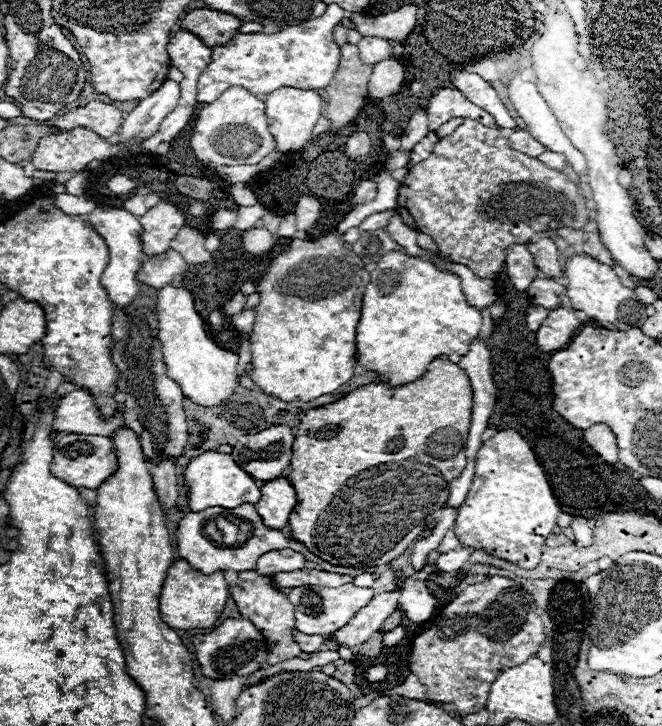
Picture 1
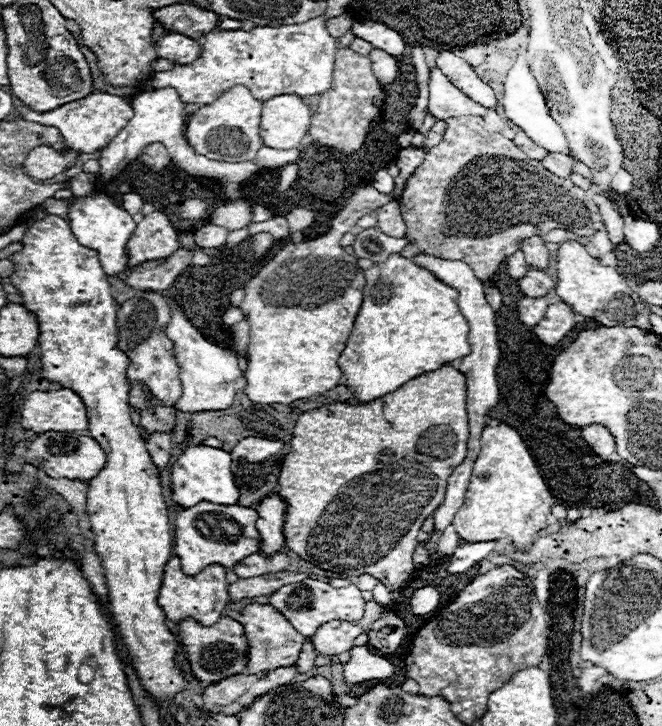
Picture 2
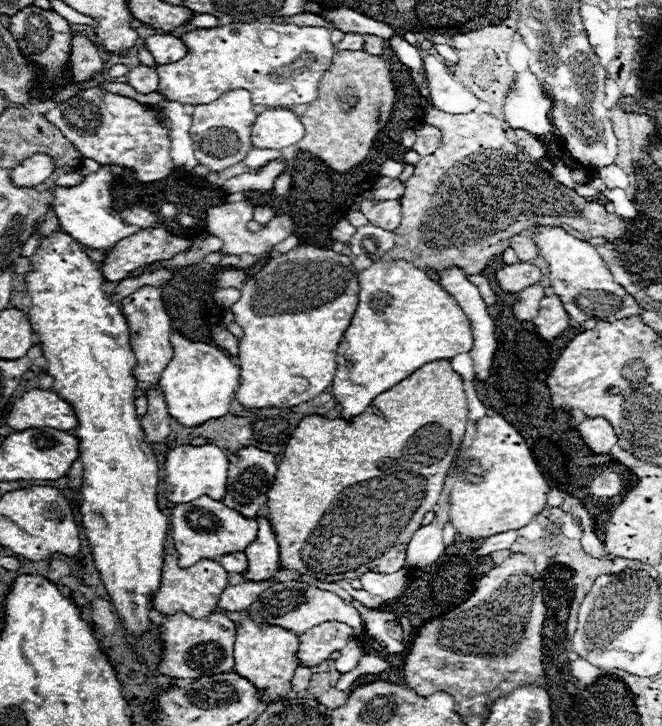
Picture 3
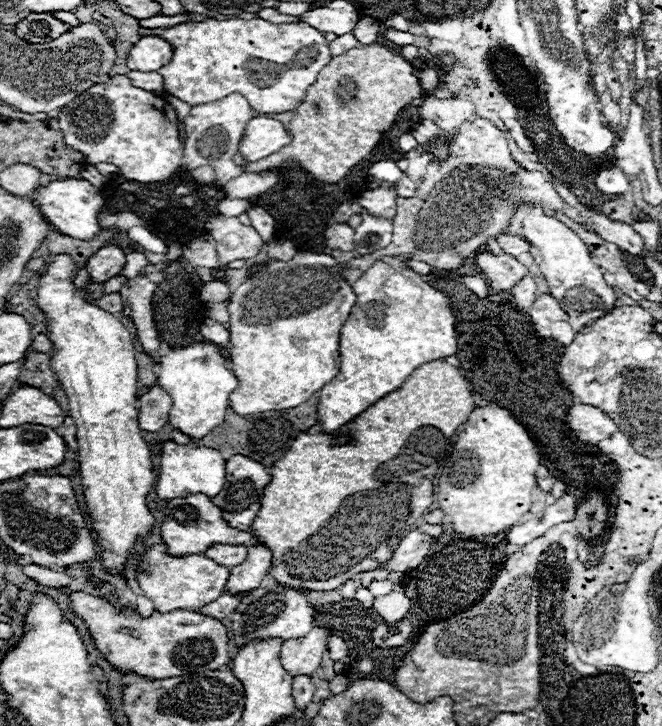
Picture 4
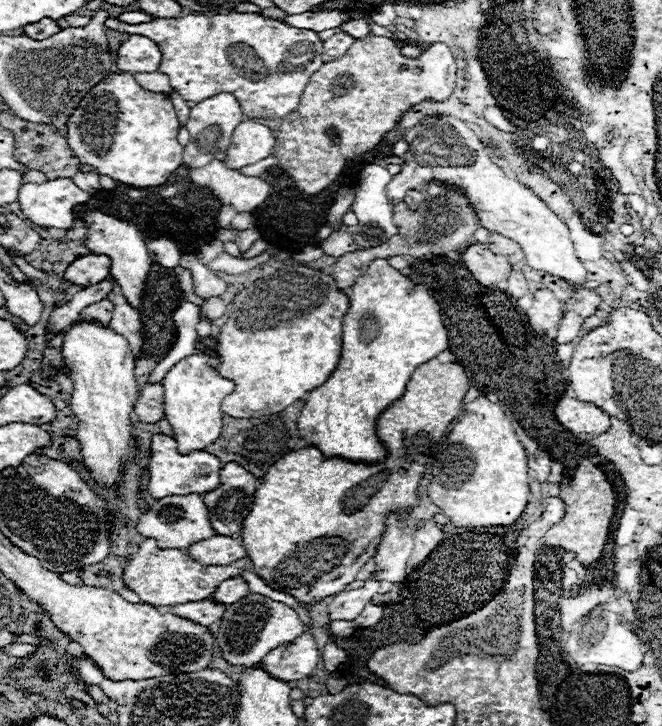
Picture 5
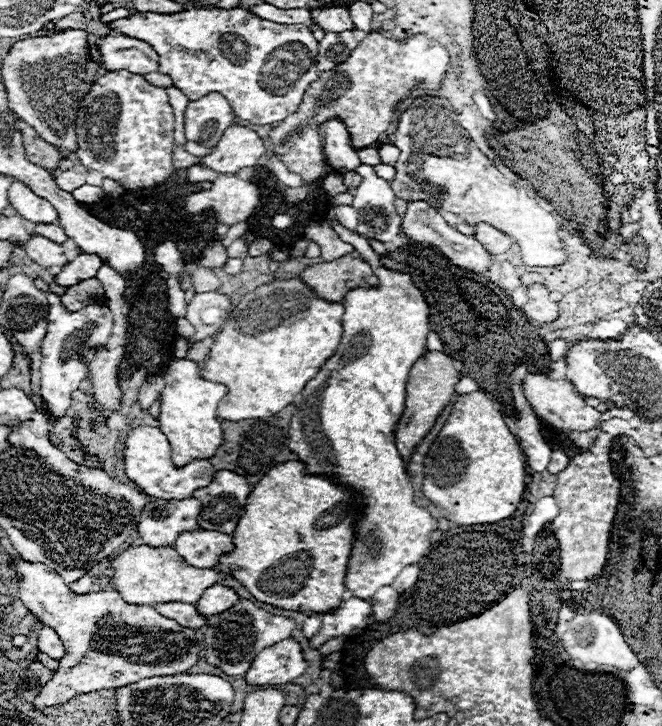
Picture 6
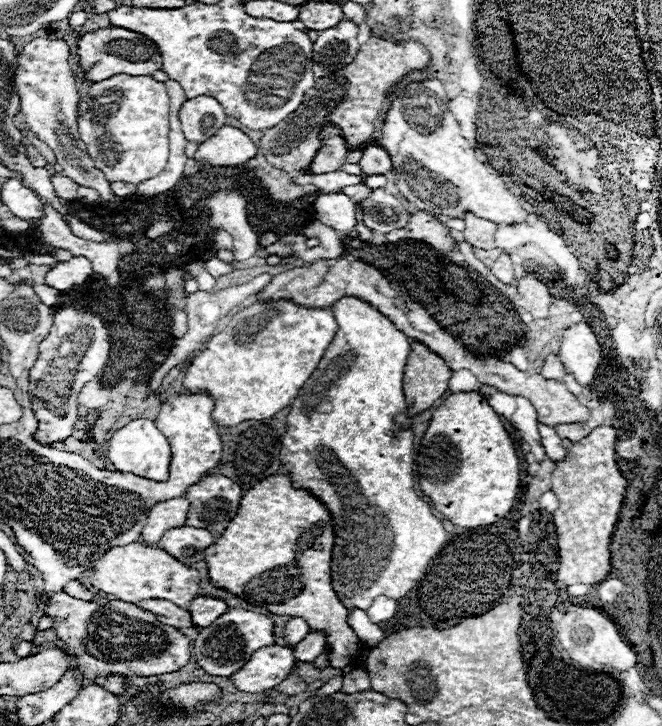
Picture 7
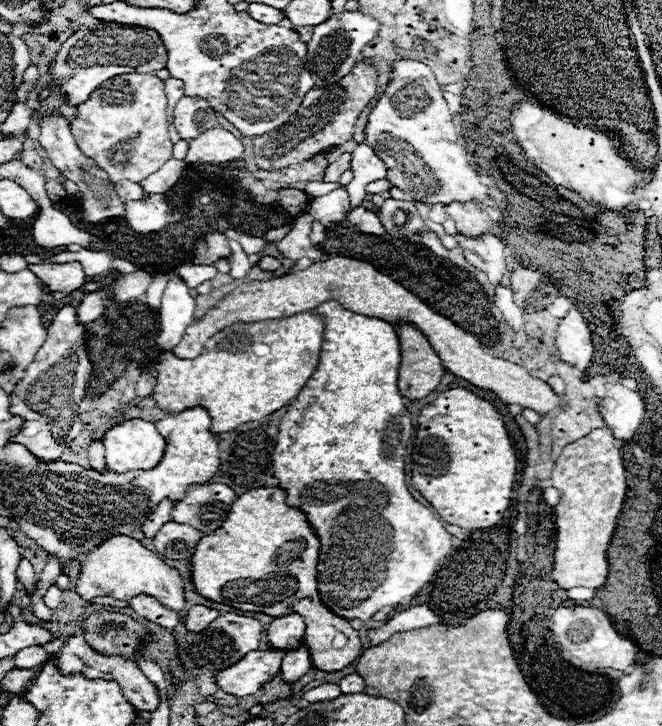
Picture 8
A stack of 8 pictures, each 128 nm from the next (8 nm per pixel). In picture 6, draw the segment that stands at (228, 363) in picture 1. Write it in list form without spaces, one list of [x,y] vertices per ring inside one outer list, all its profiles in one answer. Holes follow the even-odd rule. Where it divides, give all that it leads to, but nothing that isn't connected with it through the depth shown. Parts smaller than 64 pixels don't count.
[[[178,360],[170,362],[164,370],[166,388],[160,398],[160,430],[168,436],[172,444],[172,460],[176,466],[188,464],[194,458],[212,458],[218,450],[222,440],[220,420],[216,416],[218,402],[224,398],[228,388],[218,382],[204,380],[200,376],[198,364],[192,360]]]

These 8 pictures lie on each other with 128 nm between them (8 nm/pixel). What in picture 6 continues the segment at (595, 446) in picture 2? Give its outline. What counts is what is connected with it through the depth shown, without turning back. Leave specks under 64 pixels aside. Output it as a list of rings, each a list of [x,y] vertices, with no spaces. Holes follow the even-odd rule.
[[[528,374],[524,378],[524,392],[526,392],[526,400],[528,404],[536,410],[536,414],[550,426],[562,430],[562,432],[586,432],[592,430],[600,424],[600,412],[592,406],[588,406],[580,394],[574,390],[574,386],[566,380],[550,380],[544,374]]]

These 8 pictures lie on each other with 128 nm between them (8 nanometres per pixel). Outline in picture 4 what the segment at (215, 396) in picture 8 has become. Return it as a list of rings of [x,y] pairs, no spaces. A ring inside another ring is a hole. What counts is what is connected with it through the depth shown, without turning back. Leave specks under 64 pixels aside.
[[[298,252],[292,260],[272,260],[262,272],[240,284],[228,304],[230,360],[240,380],[230,396],[236,414],[294,408],[310,400],[340,370],[340,328],[356,294],[330,254]]]

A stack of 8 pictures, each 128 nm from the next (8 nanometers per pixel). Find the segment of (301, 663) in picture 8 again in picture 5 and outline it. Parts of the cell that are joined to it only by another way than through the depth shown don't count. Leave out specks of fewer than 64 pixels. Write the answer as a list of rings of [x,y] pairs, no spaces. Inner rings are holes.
[[[372,572],[366,574],[362,588],[344,590],[328,600],[330,620],[354,620],[370,602],[370,598],[378,592],[378,588],[380,588],[380,580],[376,580]]]

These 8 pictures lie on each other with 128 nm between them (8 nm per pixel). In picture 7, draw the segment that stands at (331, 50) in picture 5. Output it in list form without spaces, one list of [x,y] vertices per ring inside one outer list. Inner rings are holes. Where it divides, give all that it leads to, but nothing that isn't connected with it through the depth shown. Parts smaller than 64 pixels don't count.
[[[344,18],[340,24],[336,24],[336,28],[328,28],[318,34],[320,36],[312,50],[312,72],[316,78],[324,78],[350,64],[356,56],[360,48],[358,26],[350,18]]]

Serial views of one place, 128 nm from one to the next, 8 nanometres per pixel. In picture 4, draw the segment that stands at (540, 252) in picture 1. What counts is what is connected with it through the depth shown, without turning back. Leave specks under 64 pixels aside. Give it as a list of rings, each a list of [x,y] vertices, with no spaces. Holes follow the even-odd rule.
[[[502,234],[500,238],[498,238],[498,244],[502,246],[502,250],[506,252],[506,254],[510,254],[510,256],[520,256],[522,252],[530,252],[530,244],[526,242],[526,240],[522,240],[522,238],[518,238],[518,236],[510,236],[510,234]]]

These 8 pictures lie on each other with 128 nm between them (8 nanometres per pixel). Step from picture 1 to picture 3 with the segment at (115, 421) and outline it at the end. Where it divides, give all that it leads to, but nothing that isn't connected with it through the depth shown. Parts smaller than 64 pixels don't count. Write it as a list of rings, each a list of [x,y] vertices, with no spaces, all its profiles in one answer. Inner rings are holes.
[[[34,388],[14,400],[12,410],[8,414],[8,426],[14,430],[72,430],[78,426],[78,418],[72,404],[62,400],[56,392]]]

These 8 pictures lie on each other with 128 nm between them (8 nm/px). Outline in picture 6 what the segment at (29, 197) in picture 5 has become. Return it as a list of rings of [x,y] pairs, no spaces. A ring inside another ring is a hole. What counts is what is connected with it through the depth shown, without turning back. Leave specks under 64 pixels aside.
[[[12,182],[10,190],[8,190],[8,200],[10,206],[26,220],[34,222],[34,224],[56,224],[58,222],[58,214],[54,210],[54,206],[36,196],[24,182]],[[84,184],[84,186],[76,188],[76,190],[72,192],[72,196],[74,196],[74,200],[78,200],[78,202],[94,204],[94,202],[100,202],[100,200],[104,198],[104,192],[102,192],[102,188],[98,188],[98,186],[88,186],[88,184]]]

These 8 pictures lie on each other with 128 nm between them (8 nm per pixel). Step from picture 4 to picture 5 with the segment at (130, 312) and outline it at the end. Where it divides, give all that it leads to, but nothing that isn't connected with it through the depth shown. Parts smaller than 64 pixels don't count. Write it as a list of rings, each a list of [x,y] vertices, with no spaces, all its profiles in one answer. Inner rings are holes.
[[[86,212],[82,216],[78,216],[80,222],[88,224],[88,250],[94,252],[94,254],[106,254],[112,258],[112,270],[110,270],[110,276],[120,284],[120,290],[124,292],[124,298],[128,300],[128,304],[132,304],[132,308],[140,308],[142,304],[142,296],[144,296],[144,286],[146,286],[146,276],[152,268],[152,258],[146,250],[146,244],[142,240],[142,234],[140,230],[130,224],[130,222],[124,222],[116,216],[110,216],[110,214],[104,214],[104,212]]]

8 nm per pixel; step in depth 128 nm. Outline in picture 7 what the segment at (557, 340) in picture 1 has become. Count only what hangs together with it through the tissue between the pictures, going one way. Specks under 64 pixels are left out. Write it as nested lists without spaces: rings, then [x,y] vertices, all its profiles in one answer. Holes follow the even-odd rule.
[[[524,276],[518,282],[518,296],[514,298],[514,304],[518,308],[530,312],[534,318],[548,318],[552,294],[540,280],[536,280],[532,276]]]

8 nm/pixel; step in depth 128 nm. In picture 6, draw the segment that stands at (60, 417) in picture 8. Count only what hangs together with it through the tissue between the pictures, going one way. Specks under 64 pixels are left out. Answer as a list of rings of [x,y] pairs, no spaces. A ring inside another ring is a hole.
[[[34,278],[34,284],[46,294],[46,298],[50,302],[48,328],[46,328],[46,336],[40,344],[42,366],[40,366],[38,394],[46,400],[46,404],[50,406],[54,416],[64,416],[64,412],[68,410],[70,400],[72,400],[72,390],[76,390],[80,386],[80,382],[86,380],[86,374],[88,374],[86,366],[82,364],[82,354],[88,348],[104,346],[108,342],[108,338],[112,334],[114,318],[112,318],[112,312],[104,304],[92,304],[78,312],[66,312],[62,302],[58,300],[58,296],[54,292],[50,292],[50,286],[44,280]]]

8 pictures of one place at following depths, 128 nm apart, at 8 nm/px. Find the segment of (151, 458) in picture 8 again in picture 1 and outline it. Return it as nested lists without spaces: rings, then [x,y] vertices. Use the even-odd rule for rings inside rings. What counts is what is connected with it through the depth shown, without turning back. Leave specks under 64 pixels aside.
[[[204,452],[194,458],[184,472],[184,482],[190,490],[188,506],[194,512],[222,506],[222,508],[236,508],[240,504],[256,504],[260,500],[260,482],[252,480],[248,472],[244,472],[230,454],[220,452]]]

